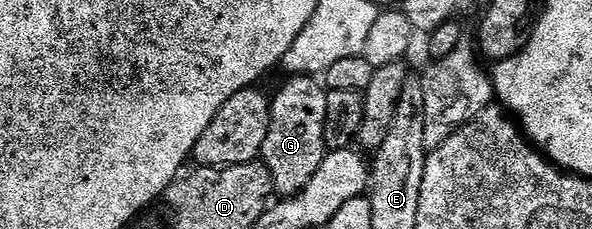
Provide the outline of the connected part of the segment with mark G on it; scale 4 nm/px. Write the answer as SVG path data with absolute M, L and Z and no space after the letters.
M293 75L287 80L272 98L268 131L259 154L272 177L274 192L281 197L293 196L302 190L322 165L327 152L325 87L311 75Z

